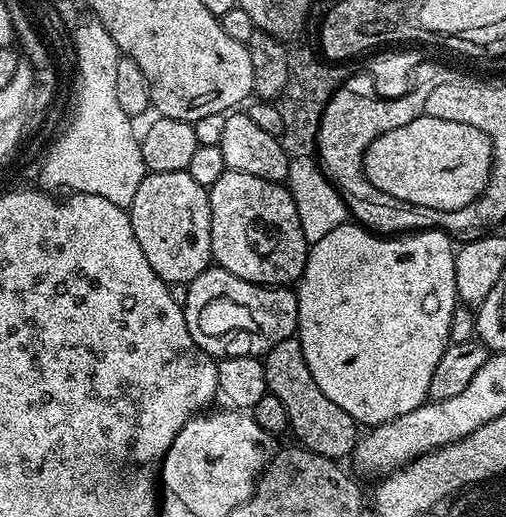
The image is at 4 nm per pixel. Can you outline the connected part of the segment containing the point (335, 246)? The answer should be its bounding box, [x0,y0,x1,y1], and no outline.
[295,224,459,428]

